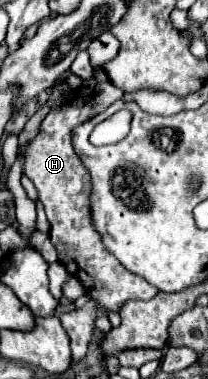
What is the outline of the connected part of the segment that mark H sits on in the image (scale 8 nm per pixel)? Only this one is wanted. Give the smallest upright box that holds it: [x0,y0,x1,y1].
[23,91,159,361]

